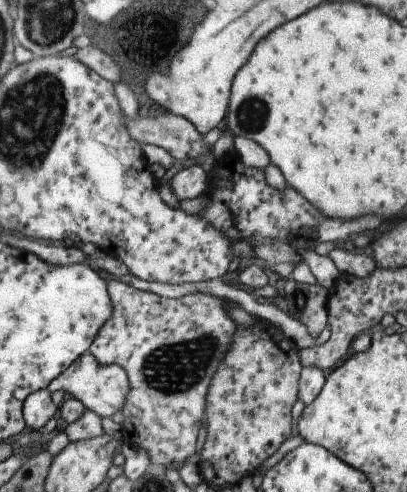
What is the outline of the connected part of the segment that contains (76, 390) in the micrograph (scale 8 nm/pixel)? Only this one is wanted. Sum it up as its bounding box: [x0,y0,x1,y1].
[49,352,132,418]

